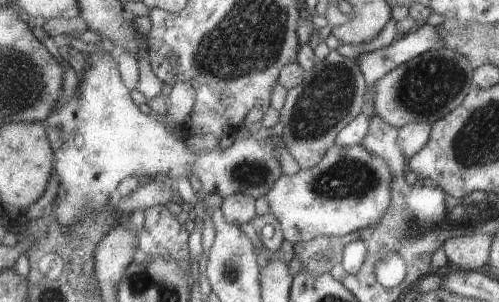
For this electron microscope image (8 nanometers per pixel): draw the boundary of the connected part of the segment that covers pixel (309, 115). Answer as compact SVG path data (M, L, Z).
M329 50L326 57L316 58L313 67L303 72L299 85L286 90L283 107L279 110L278 119L283 123L280 137L301 170L313 167L327 151L326 144L360 114L366 87L355 59Z

